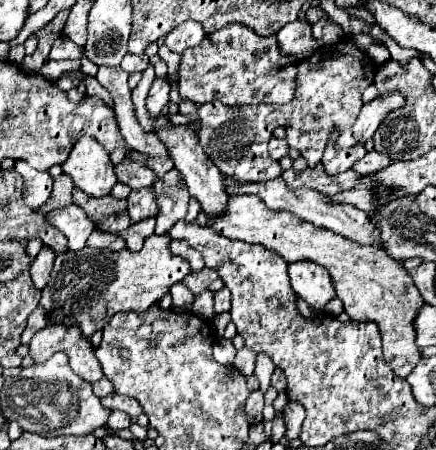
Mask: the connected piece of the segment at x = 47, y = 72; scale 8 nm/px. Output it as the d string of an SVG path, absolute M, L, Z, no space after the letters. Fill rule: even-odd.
M47 60L39 70L39 76L43 76L45 80L57 80L61 74L73 72L73 70L79 70L79 60L65 60L65 62Z

